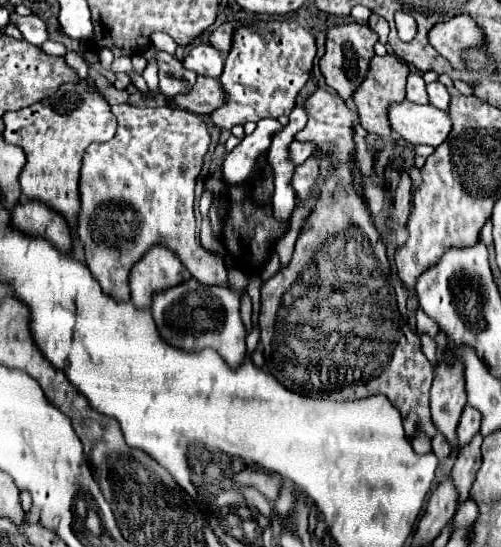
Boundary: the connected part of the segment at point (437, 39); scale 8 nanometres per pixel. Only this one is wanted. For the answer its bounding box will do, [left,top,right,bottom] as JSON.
[430,16,484,68]

